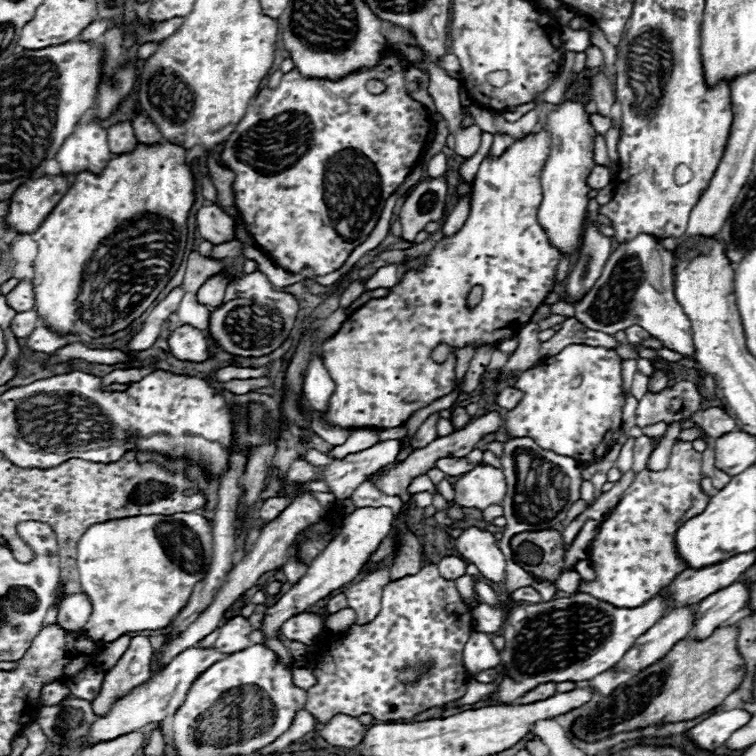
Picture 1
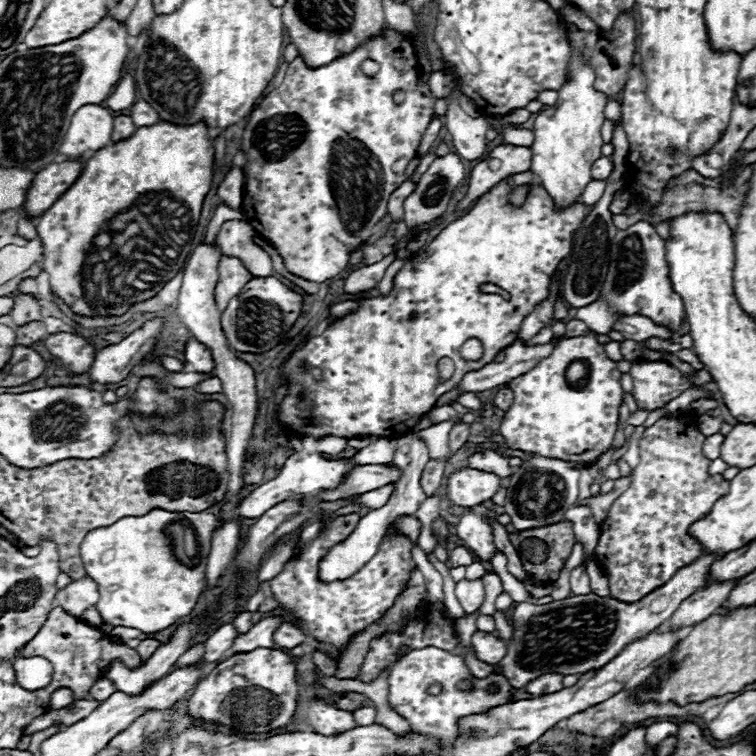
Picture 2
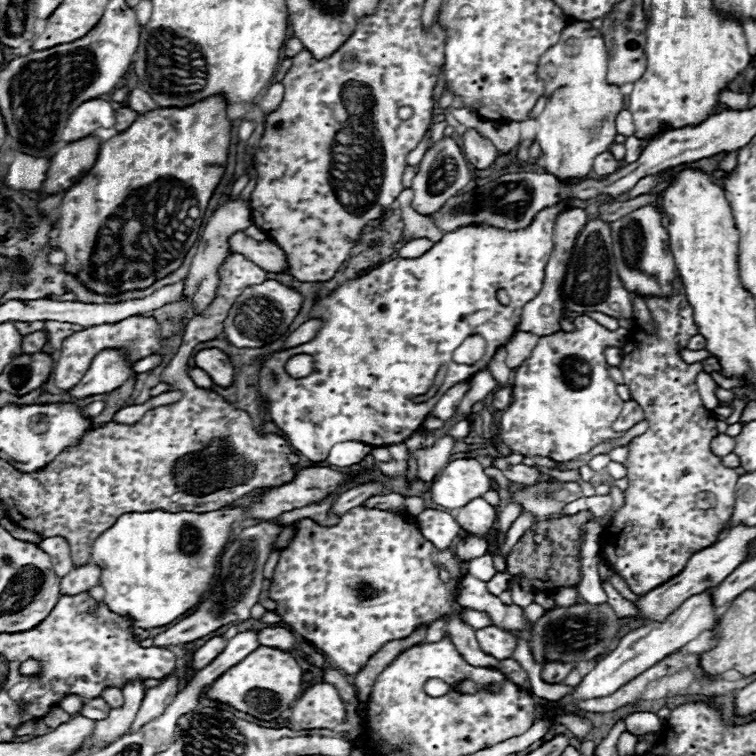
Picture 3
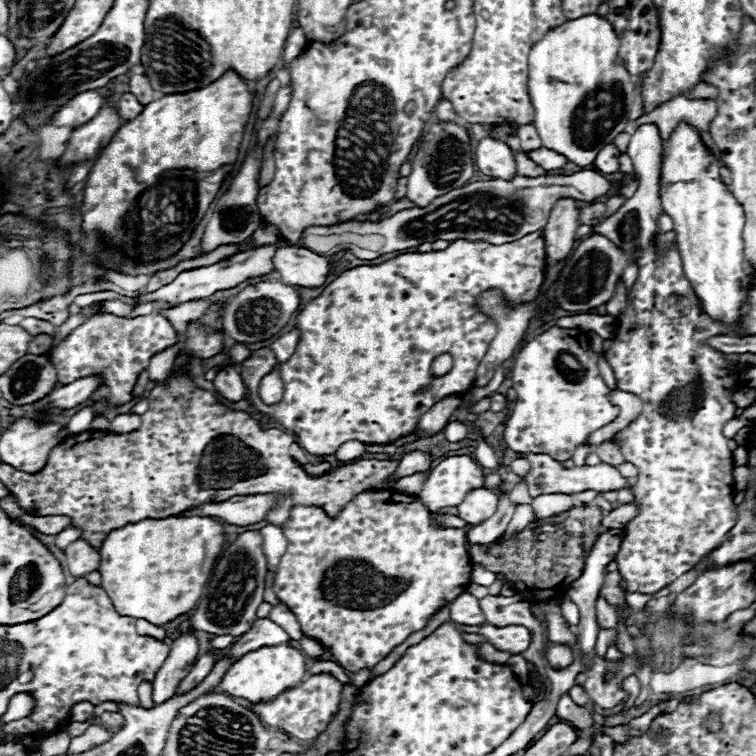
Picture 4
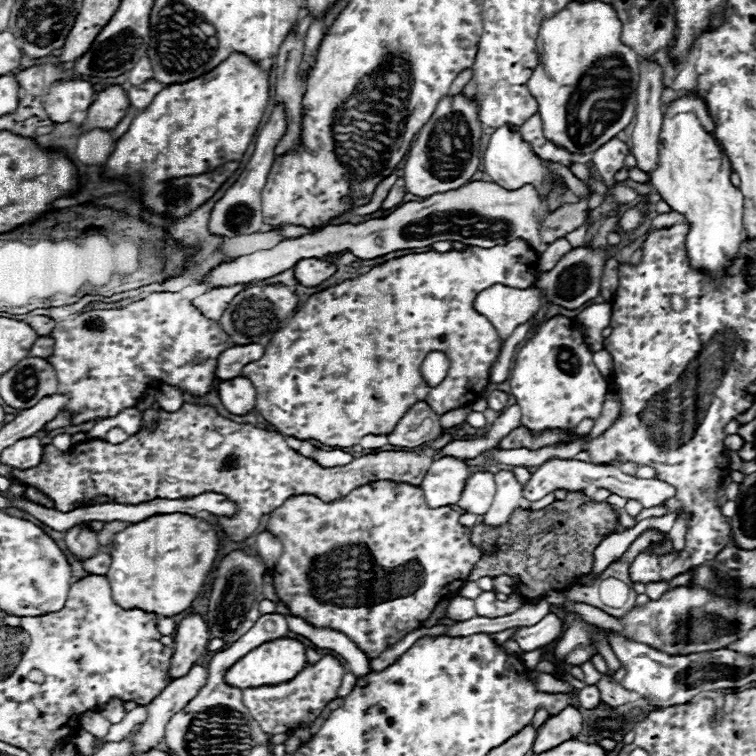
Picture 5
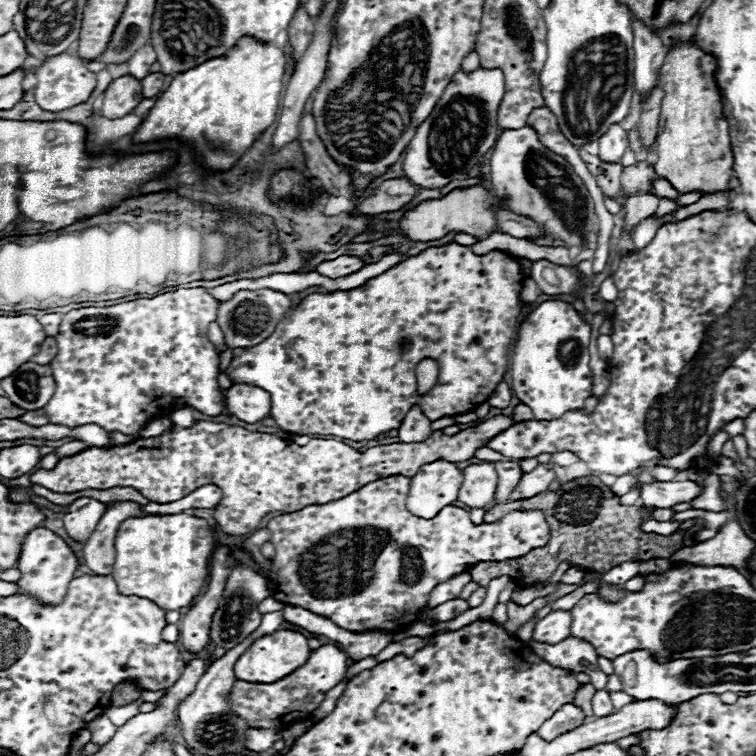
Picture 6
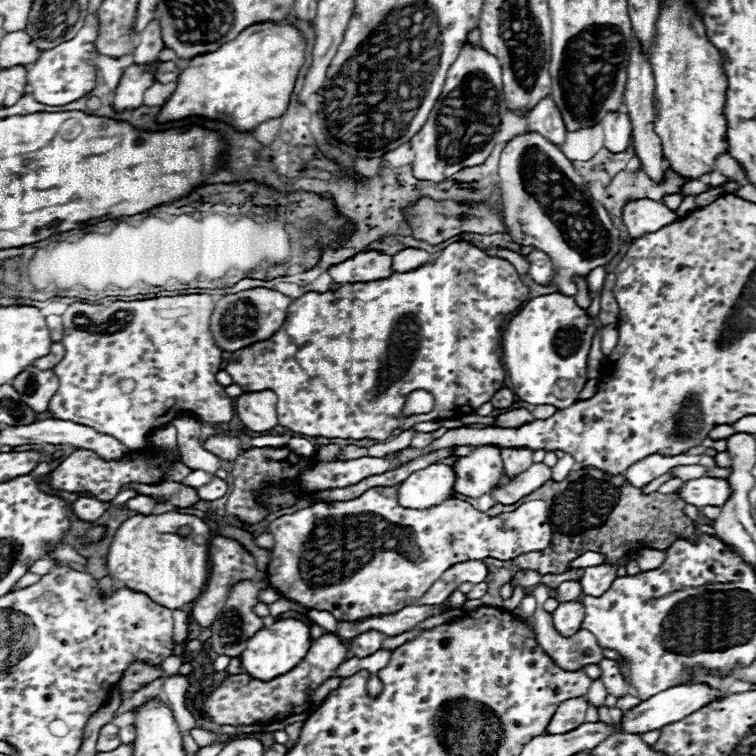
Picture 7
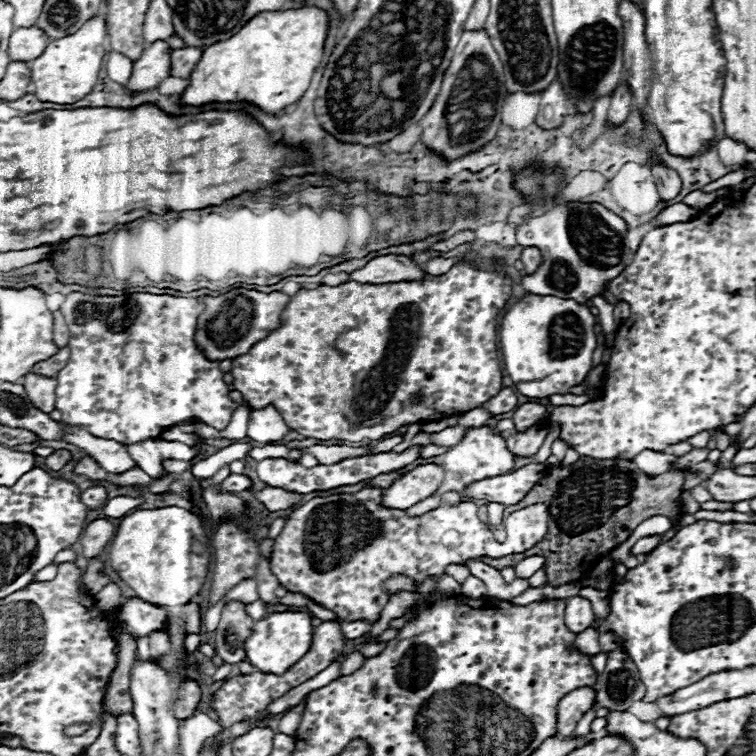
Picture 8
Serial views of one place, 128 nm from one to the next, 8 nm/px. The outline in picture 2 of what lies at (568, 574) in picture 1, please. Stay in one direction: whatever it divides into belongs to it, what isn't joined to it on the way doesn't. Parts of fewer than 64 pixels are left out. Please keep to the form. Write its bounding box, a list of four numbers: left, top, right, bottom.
[570,560,592,596]

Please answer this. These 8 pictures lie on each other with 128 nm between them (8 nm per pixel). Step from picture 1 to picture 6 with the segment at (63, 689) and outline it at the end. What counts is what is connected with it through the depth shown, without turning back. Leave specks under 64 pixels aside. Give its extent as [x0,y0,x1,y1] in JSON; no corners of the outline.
[88,714,118,744]

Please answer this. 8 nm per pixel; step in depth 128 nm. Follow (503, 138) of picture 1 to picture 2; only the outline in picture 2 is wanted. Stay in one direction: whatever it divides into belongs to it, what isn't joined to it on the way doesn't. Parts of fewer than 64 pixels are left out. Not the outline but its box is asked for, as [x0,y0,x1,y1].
[460,144,532,210]

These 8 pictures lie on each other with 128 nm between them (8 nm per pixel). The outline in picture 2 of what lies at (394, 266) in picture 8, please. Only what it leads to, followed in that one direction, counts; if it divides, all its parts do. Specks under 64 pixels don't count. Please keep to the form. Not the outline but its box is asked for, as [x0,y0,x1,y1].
[216,220,272,276]

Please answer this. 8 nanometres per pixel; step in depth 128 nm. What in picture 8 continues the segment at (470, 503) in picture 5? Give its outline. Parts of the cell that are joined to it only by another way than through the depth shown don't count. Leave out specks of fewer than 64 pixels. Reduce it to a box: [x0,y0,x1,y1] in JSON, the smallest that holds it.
[440,426,516,494]

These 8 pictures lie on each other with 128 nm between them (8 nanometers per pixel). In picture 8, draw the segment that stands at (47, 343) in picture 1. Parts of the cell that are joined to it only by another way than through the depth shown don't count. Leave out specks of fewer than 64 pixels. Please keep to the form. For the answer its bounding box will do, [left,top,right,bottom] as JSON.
[56,292,238,444]

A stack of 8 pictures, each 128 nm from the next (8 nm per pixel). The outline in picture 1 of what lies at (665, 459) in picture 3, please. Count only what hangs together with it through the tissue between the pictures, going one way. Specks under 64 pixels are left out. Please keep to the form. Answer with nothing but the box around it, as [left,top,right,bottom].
[578,370,710,608]

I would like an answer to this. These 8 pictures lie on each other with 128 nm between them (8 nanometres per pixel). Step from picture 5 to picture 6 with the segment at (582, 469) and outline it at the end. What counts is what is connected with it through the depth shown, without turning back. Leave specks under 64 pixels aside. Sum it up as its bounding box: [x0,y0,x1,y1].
[508,464,702,508]

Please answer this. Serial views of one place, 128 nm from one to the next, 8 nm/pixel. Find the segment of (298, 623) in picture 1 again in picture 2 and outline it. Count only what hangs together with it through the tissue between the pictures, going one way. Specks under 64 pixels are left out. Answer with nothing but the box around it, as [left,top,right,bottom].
[274,622,306,650]

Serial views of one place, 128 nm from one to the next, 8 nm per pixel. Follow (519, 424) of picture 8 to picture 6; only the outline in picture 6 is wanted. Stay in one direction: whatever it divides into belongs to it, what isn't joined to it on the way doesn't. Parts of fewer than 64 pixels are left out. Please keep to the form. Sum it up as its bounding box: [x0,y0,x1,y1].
[30,414,512,536]

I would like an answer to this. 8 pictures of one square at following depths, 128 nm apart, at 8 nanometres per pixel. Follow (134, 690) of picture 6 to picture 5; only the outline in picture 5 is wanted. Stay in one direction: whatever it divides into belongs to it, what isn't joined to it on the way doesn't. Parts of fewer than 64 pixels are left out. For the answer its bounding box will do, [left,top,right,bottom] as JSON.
[100,698,126,724]

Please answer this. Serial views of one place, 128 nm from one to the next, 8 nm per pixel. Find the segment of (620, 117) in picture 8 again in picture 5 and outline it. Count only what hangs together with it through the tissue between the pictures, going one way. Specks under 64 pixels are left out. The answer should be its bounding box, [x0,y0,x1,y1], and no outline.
[592,138,630,184]

